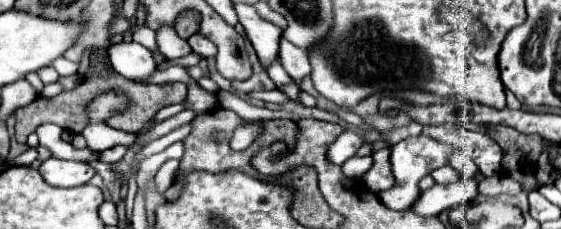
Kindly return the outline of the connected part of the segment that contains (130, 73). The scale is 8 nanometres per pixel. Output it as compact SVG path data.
M136 41L112 43L108 59L112 63L112 69L126 79L146 79L156 69L150 51Z

